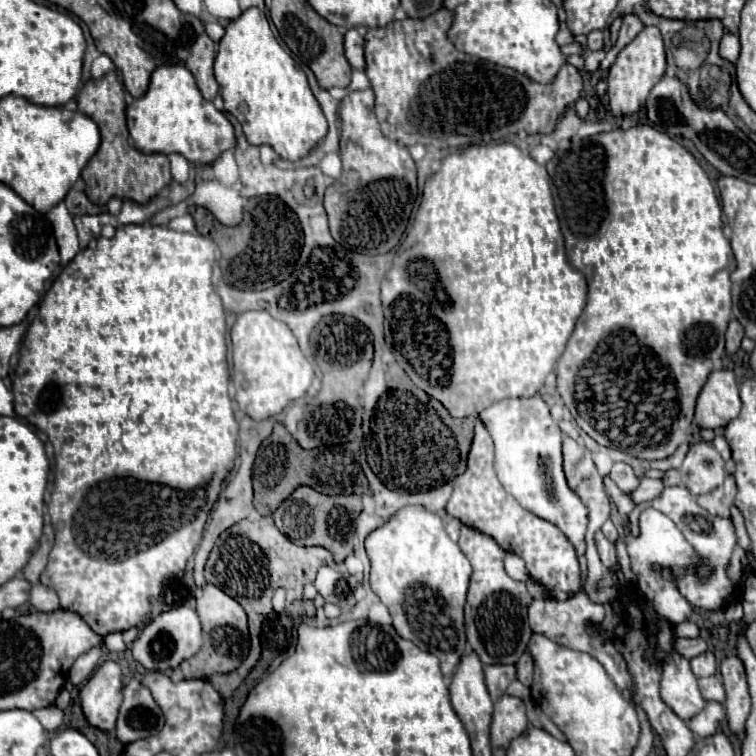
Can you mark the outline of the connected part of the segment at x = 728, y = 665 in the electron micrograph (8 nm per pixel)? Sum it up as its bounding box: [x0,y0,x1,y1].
[720,657,750,735]

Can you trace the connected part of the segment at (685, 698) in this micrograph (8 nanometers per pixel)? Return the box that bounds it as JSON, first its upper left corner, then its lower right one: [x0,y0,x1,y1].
[660,653,706,721]

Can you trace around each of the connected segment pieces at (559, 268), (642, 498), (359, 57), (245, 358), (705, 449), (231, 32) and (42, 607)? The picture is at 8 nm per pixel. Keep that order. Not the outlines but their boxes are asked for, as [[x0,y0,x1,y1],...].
[[382,143,586,417],[630,477,664,503],[344,29,364,69],[230,311,314,421],[680,441,726,497],[214,7,328,161],[30,585,60,611]]

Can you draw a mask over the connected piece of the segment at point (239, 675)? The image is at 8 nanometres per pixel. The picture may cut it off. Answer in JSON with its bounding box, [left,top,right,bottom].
[208,663,250,699]

